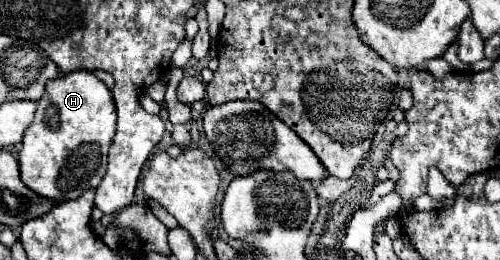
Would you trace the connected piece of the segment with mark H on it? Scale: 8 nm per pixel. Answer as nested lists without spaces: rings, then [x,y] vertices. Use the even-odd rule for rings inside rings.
[[[71,71],[53,81],[47,81],[43,97],[37,101],[33,123],[25,129],[23,149],[19,153],[19,169],[23,183],[51,201],[69,201],[79,197],[85,189],[97,187],[107,169],[107,151],[113,143],[117,123],[117,109],[113,105],[111,89],[91,71]]]

